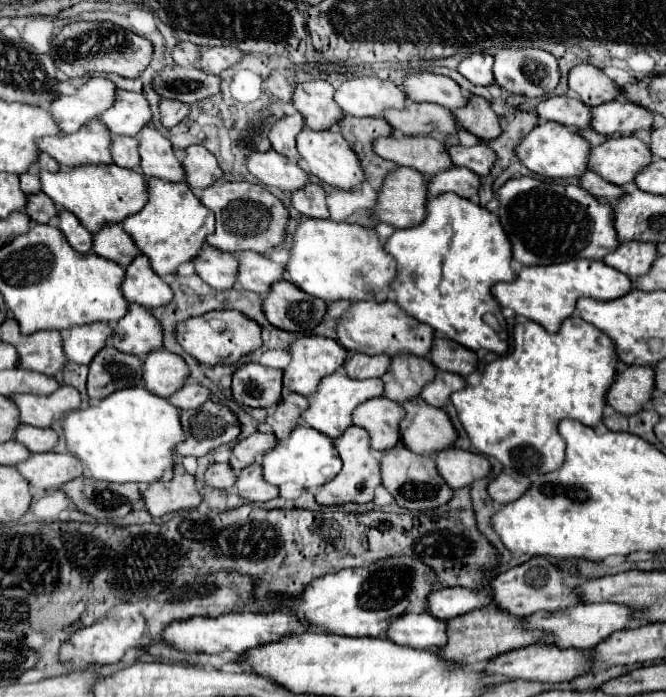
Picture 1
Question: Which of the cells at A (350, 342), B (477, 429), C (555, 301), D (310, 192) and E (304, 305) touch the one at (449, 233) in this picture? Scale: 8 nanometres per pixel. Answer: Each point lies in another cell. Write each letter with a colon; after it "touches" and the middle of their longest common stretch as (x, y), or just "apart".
A: touches (411, 316)
B: touches (509, 350)
C: touches (494, 285)
D: apart
E: apart

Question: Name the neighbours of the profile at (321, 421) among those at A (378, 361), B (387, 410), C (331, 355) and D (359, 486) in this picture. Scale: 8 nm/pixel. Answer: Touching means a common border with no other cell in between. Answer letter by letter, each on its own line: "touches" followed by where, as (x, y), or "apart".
A: touches (357, 378)
B: touches (363, 402)
C: touches (319, 380)
D: touches (343, 432)

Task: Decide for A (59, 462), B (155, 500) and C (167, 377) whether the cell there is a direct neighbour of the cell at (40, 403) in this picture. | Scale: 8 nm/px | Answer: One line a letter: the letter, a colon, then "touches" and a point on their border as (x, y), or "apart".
A: apart
B: apart
C: apart

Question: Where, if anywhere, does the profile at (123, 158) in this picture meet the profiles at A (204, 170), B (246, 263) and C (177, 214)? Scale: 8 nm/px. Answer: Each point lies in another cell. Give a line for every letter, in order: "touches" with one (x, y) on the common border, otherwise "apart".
A: apart
B: apart
C: apart

